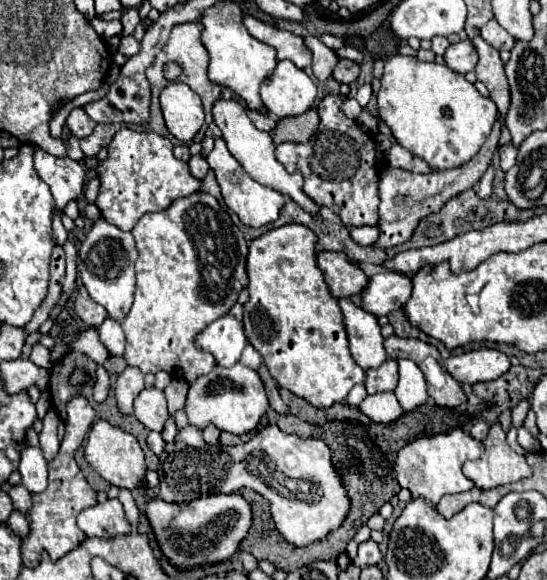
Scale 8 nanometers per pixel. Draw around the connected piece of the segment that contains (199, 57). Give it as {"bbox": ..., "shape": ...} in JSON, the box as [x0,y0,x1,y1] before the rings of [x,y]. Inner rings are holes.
{"bbox":[146,21,220,123],"shape":[[[194,21],[194,23],[184,23],[184,25],[178,25],[174,27],[166,47],[162,49],[162,53],[156,57],[156,61],[146,69],[146,77],[152,85],[152,99],[158,99],[160,97],[160,91],[164,89],[164,65],[166,63],[176,63],[182,67],[182,73],[176,81],[182,81],[186,83],[192,91],[196,91],[202,99],[202,105],[204,105],[204,111],[206,111],[206,123],[212,123],[212,107],[214,103],[220,99],[220,85],[214,85],[210,83],[208,75],[206,75],[206,67],[208,67],[208,51],[206,47],[202,47],[202,41],[200,41],[200,33],[202,33],[202,27]]]}

